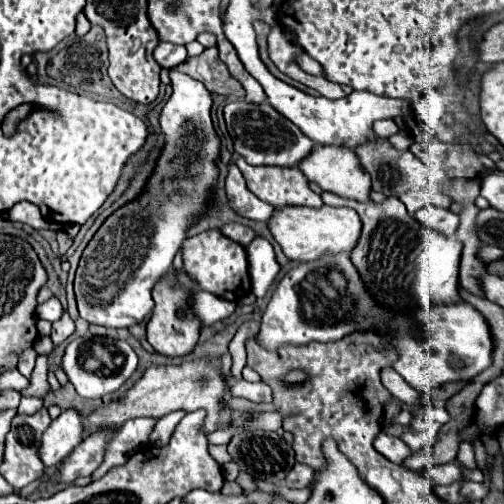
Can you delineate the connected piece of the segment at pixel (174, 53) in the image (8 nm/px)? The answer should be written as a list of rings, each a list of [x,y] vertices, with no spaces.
[[[159,42],[159,46],[155,48],[155,60],[157,60],[163,68],[173,68],[173,66],[181,64],[185,58],[187,58],[185,46]]]

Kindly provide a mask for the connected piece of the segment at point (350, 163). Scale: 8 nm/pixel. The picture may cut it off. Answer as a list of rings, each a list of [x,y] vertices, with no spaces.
[[[315,144],[311,154],[299,164],[301,172],[317,182],[323,190],[339,194],[343,198],[351,198],[351,200],[359,200],[359,202],[369,202],[371,200],[371,178],[365,172],[365,168],[359,164],[359,158],[355,156],[353,150],[347,150],[343,146],[319,146]]]

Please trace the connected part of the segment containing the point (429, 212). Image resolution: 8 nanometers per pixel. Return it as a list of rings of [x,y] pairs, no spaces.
[[[425,206],[415,214],[417,221],[435,232],[441,232],[445,236],[453,236],[457,226],[459,226],[459,216],[449,209],[435,208],[435,206]]]

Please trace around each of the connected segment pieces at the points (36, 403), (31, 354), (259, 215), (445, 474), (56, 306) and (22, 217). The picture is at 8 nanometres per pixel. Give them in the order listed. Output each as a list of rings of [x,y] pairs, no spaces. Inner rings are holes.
[[[21,398],[17,414],[35,414],[41,408],[43,408],[43,400],[41,398]]]
[[[27,348],[23,350],[23,354],[19,356],[19,364],[17,364],[17,370],[23,374],[23,376],[31,376],[33,368],[35,368],[35,358],[37,358],[37,352],[33,348]]]
[[[233,164],[229,168],[229,174],[227,174],[227,198],[229,198],[229,204],[231,208],[239,214],[239,216],[245,216],[245,218],[251,218],[251,220],[259,220],[259,222],[269,222],[269,218],[273,216],[273,206],[259,200],[249,188],[247,188],[247,182],[243,178],[243,174],[237,170],[237,166]]]
[[[449,462],[449,464],[441,464],[441,466],[431,466],[425,470],[425,476],[429,476],[435,484],[441,484],[441,486],[449,486],[457,480],[461,480],[461,470]]]
[[[53,296],[53,298],[49,298],[47,302],[39,304],[35,312],[37,312],[37,318],[43,318],[43,320],[49,320],[49,322],[55,322],[55,320],[61,316],[63,306],[61,306],[61,302]]]
[[[21,202],[21,204],[15,204],[13,210],[9,214],[5,214],[9,220],[15,220],[15,222],[23,222],[23,224],[29,224],[33,228],[51,228],[51,230],[61,230],[59,224],[55,222],[47,222],[39,208],[35,204],[29,204],[29,202]]]

